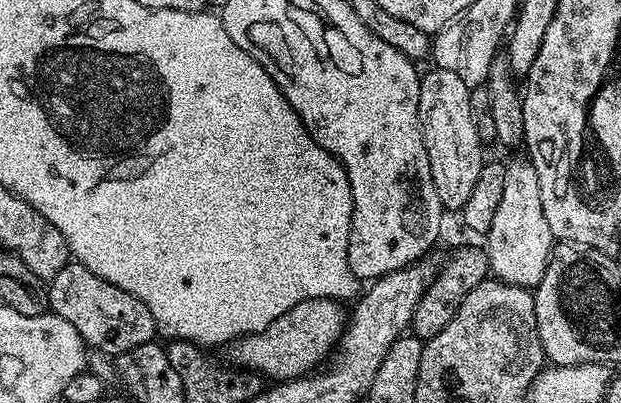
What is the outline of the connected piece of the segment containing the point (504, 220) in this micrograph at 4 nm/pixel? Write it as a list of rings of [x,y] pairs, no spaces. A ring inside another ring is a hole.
[[[524,157],[521,158],[515,159],[513,163],[510,161],[505,167],[503,201],[499,204],[499,209],[495,211],[495,220],[487,235],[489,268],[492,277],[498,282],[535,288],[539,280],[543,280],[543,272],[547,272],[547,264],[555,245],[555,239],[551,228],[547,228],[547,216],[543,216],[543,200],[539,200],[539,176],[535,172],[533,163]]]

